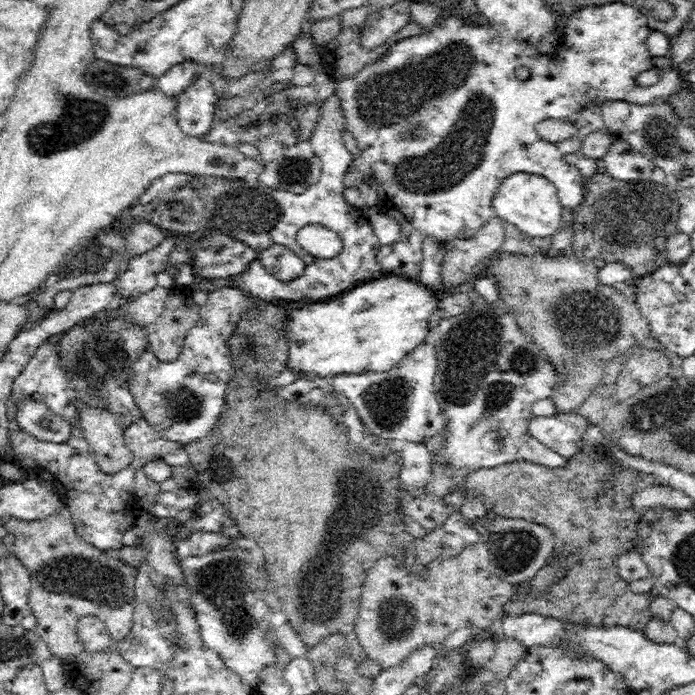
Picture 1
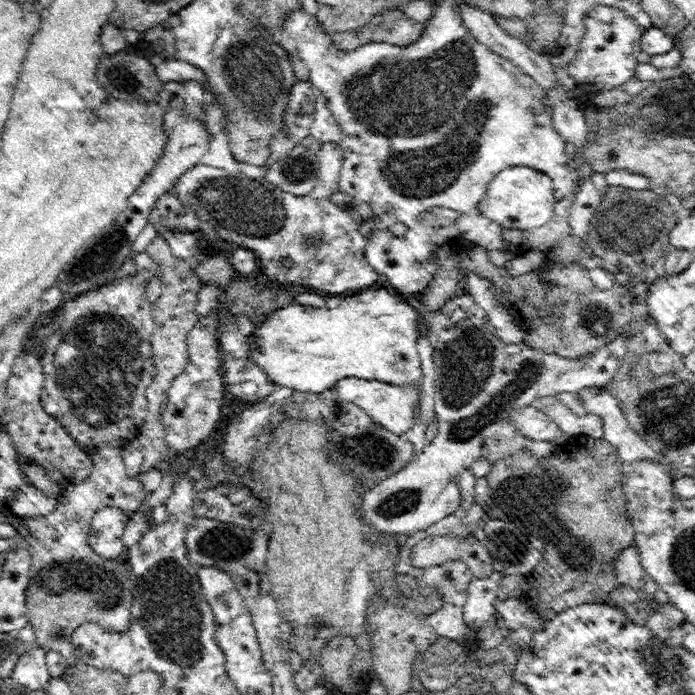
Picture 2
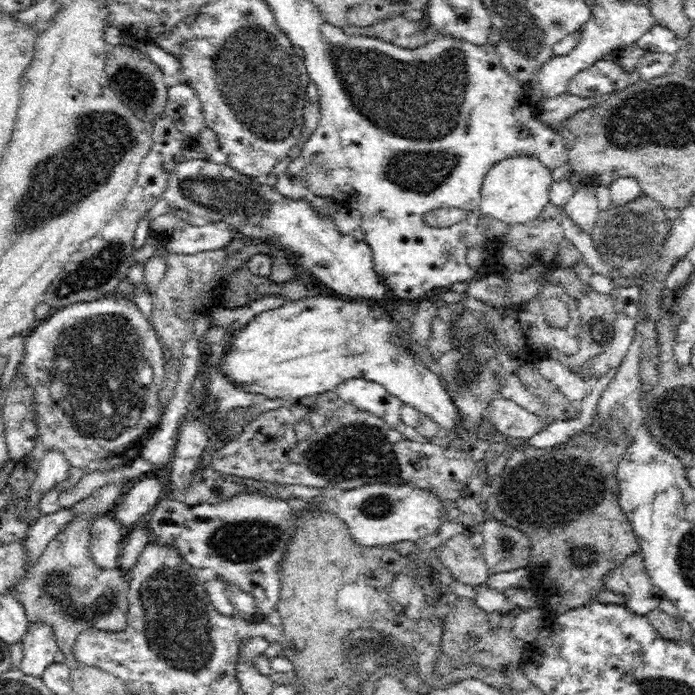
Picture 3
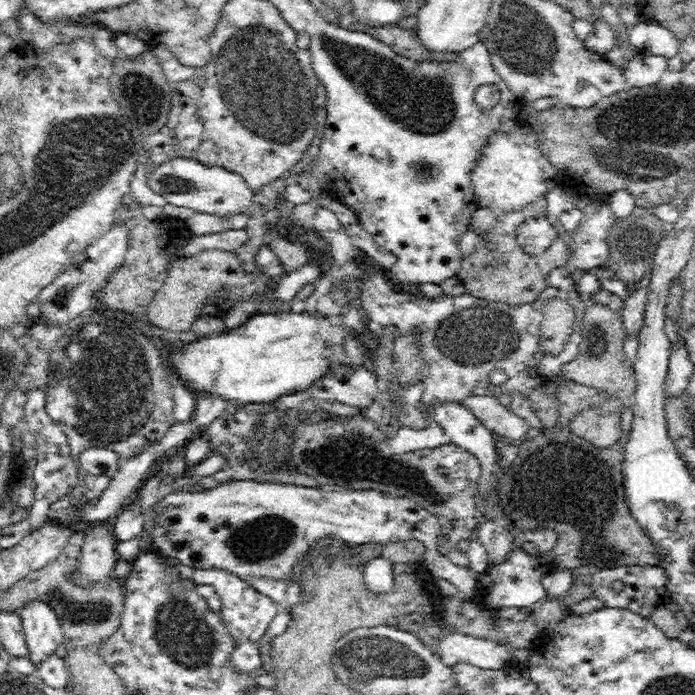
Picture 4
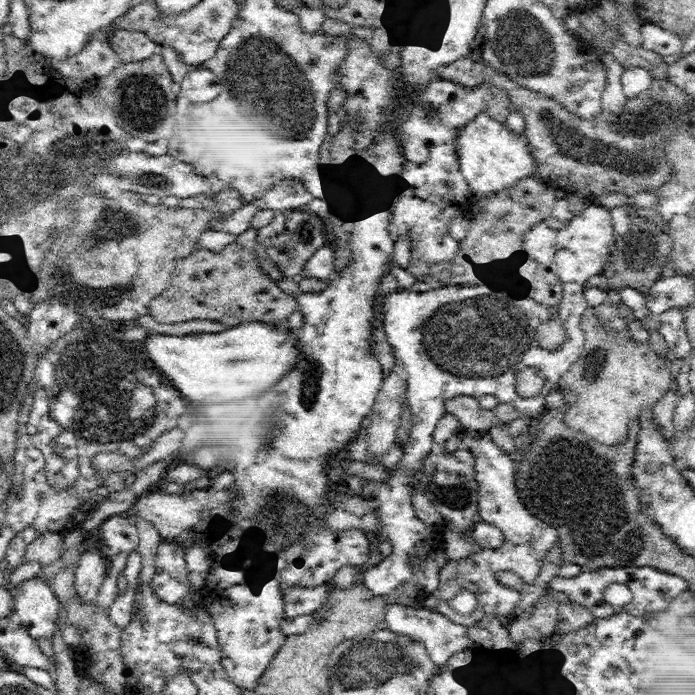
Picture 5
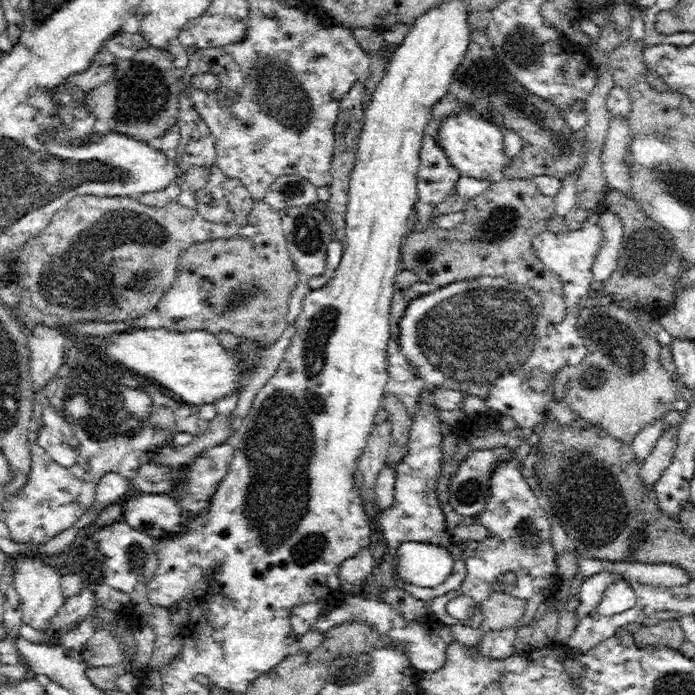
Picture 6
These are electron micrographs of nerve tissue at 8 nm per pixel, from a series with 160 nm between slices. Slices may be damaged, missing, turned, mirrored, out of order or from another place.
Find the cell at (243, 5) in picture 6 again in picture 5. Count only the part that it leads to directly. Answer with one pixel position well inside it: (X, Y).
(196, 35)

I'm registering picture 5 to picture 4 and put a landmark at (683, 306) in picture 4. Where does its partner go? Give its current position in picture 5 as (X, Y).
(683, 306)

